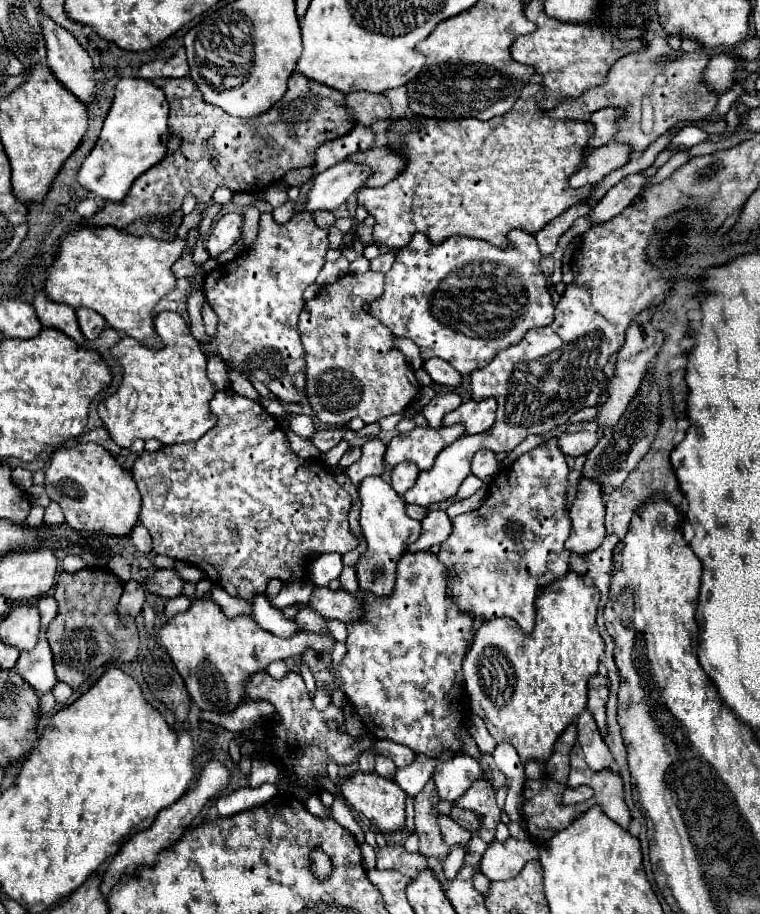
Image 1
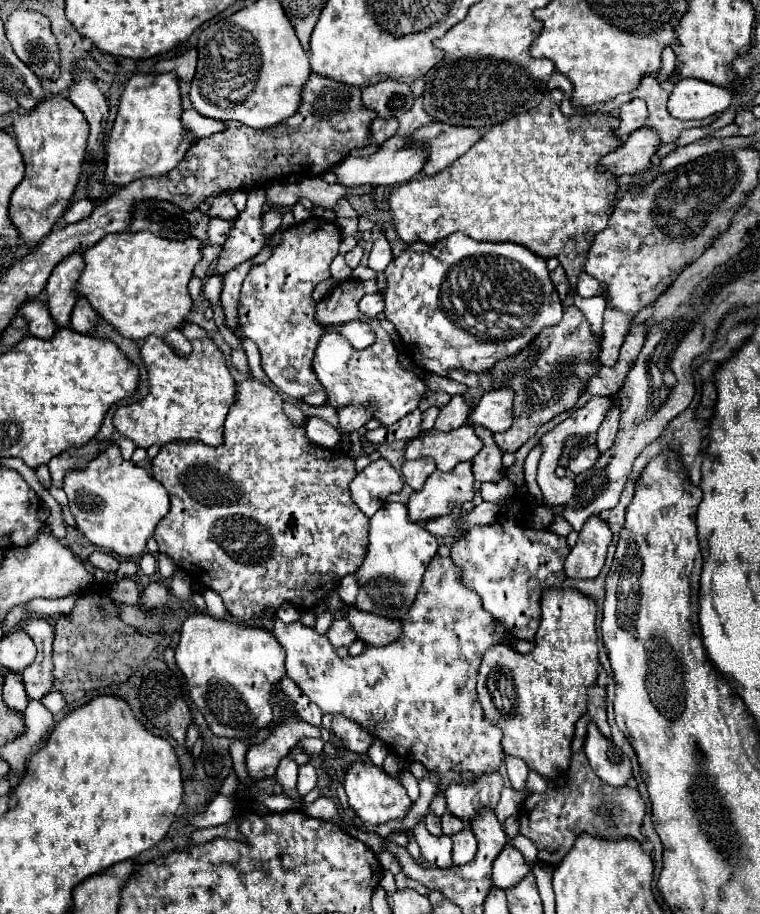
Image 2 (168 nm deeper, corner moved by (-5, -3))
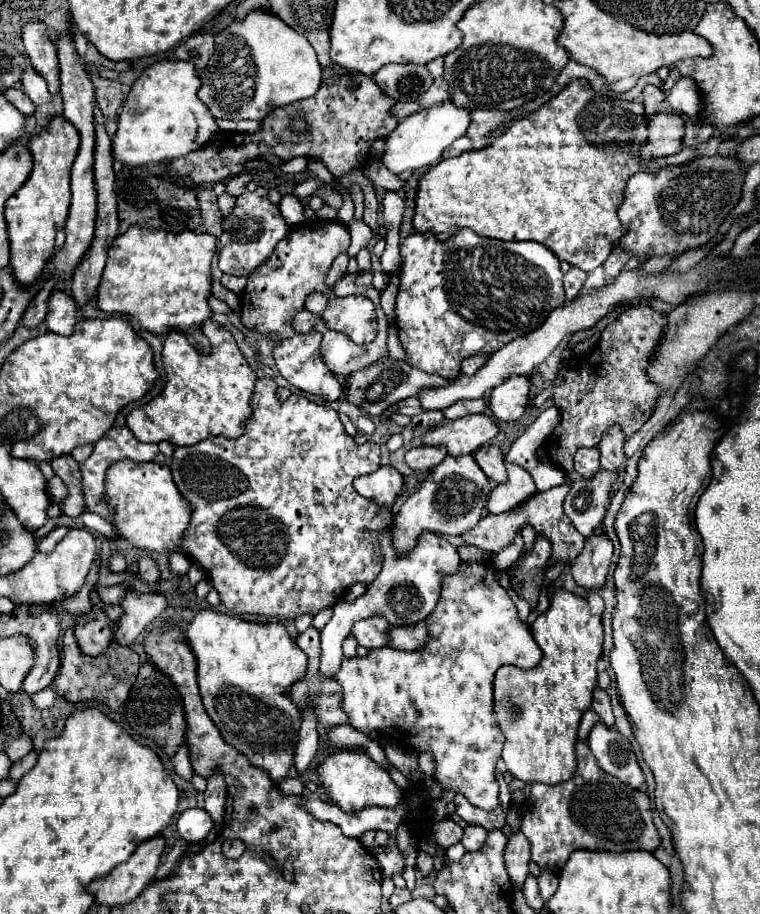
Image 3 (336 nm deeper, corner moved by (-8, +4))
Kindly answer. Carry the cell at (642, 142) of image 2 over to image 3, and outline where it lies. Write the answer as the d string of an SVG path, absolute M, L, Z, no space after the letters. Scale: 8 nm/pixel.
M657 112L647 122L649 138L641 144L639 154L643 160L671 156L681 150L683 138L683 120L675 112Z

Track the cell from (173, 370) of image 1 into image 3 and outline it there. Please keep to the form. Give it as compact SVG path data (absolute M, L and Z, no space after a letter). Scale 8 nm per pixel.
M207 320L201 332L211 342L209 354L199 354L181 332L169 332L165 336L163 368L167 384L149 404L137 406L127 414L127 426L141 442L167 440L175 446L193 446L209 436L241 436L245 420L251 414L249 398L257 376L241 356L227 328Z

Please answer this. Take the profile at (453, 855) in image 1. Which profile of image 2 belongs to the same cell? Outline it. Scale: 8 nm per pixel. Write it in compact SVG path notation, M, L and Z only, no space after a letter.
M422 819L412 827L412 835L422 849L422 857L428 863L432 863L436 867L452 867L454 865L452 863L452 843L446 835L440 835L440 837L430 835Z

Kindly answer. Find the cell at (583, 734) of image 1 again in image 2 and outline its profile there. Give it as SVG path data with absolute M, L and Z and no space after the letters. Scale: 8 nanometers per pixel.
M588 723L588 735L584 741L584 753L594 773L608 785L628 785L632 777L632 763L624 751L620 751L610 739L606 739L596 723Z

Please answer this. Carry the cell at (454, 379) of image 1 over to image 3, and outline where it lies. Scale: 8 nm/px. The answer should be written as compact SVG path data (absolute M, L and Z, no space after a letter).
M471 356L471 358L465 358L463 364L461 364L461 372L467 374L467 376L473 376L473 374L485 364L485 360L487 360L487 358L483 358L483 356Z

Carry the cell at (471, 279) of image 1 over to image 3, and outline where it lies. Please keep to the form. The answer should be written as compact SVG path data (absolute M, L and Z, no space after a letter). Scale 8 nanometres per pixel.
M469 228L459 230L445 242L437 240L433 232L415 232L407 236L401 244L399 292L395 306L395 324L399 340L409 356L407 362L427 374L439 374L449 380L457 378L461 374L461 360L469 356L491 356L517 336L539 328L551 310L565 304L561 278L559 258L543 244L531 240L503 242L477 236Z

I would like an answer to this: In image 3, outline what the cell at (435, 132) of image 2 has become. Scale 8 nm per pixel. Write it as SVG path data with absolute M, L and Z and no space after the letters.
M473 110L471 112L471 124L467 128L467 136L473 142L473 148L485 146L481 144L481 138L489 134L493 128L497 128L501 122L511 122L509 112L493 112L493 110Z

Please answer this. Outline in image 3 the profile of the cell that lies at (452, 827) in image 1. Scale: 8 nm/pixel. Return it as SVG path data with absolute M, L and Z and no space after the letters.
M471 824L471 826L465 828L465 834L463 834L461 842L467 848L467 852L475 852L475 850L479 850L483 846L485 838L487 838L487 830L481 828L481 826Z

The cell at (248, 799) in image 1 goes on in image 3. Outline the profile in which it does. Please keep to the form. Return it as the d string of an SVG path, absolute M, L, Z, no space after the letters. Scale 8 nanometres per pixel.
M189 808L177 820L177 830L181 838L187 842L205 840L211 828L213 828L213 818L203 808Z

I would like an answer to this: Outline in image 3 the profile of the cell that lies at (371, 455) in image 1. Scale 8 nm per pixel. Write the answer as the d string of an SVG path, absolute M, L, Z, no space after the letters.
M381 466L375 472L357 478L353 484L355 490L367 500L373 500L375 504L391 506L403 488L403 482L405 482L403 476L393 466Z

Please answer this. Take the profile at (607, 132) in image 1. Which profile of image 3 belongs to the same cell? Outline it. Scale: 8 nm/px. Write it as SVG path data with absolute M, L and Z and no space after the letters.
M647 86L643 90L643 106L645 106L645 116L651 118L653 114L657 114L663 106L663 100L665 100L665 92L655 88L655 86Z

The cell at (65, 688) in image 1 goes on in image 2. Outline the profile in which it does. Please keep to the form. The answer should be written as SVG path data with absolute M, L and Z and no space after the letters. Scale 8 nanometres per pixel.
M50 691L50 693L44 695L40 701L42 701L42 705L44 705L52 715L58 715L58 713L66 707L66 701L62 699L62 695L58 695L58 691Z

